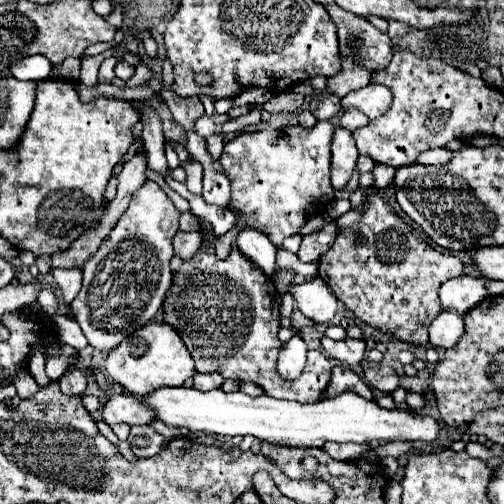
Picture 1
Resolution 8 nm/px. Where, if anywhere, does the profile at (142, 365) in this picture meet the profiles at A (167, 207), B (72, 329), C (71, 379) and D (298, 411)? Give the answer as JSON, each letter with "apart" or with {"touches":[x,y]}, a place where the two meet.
{"A":{"touches":[119,343]},"B":"apart","C":"apart","D":{"touches":[170,386]}}

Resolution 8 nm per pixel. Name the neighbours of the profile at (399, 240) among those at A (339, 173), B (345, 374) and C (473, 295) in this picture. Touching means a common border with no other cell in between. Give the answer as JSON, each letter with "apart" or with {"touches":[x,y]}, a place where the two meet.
{"A":"apart","B":"apart","C":{"touches":[441,285]}}

